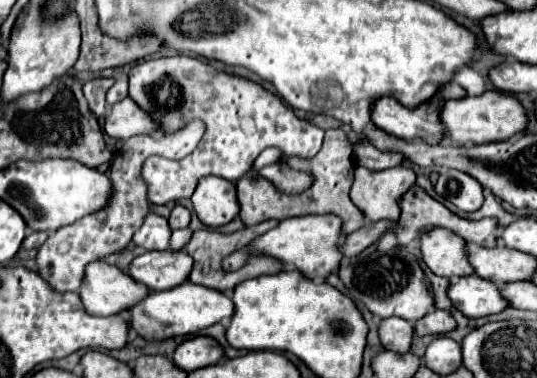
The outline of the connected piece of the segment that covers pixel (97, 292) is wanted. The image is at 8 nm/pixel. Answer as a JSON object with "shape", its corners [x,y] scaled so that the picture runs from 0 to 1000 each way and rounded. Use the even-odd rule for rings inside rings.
{"shape":[[[177,690],[162,701],[147,780],[166,833],[218,833],[270,791],[277,765],[240,733],[236,717],[196,690]]]}

